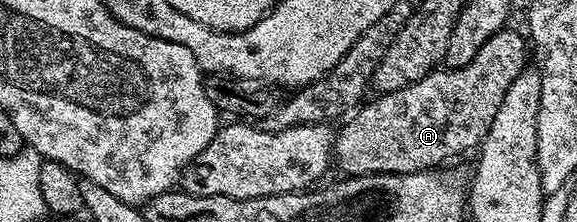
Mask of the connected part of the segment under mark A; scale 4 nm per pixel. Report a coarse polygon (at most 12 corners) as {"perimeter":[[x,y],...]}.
{"perimeter":[[526,36],[357,107],[352,177],[432,171],[480,148]]}

